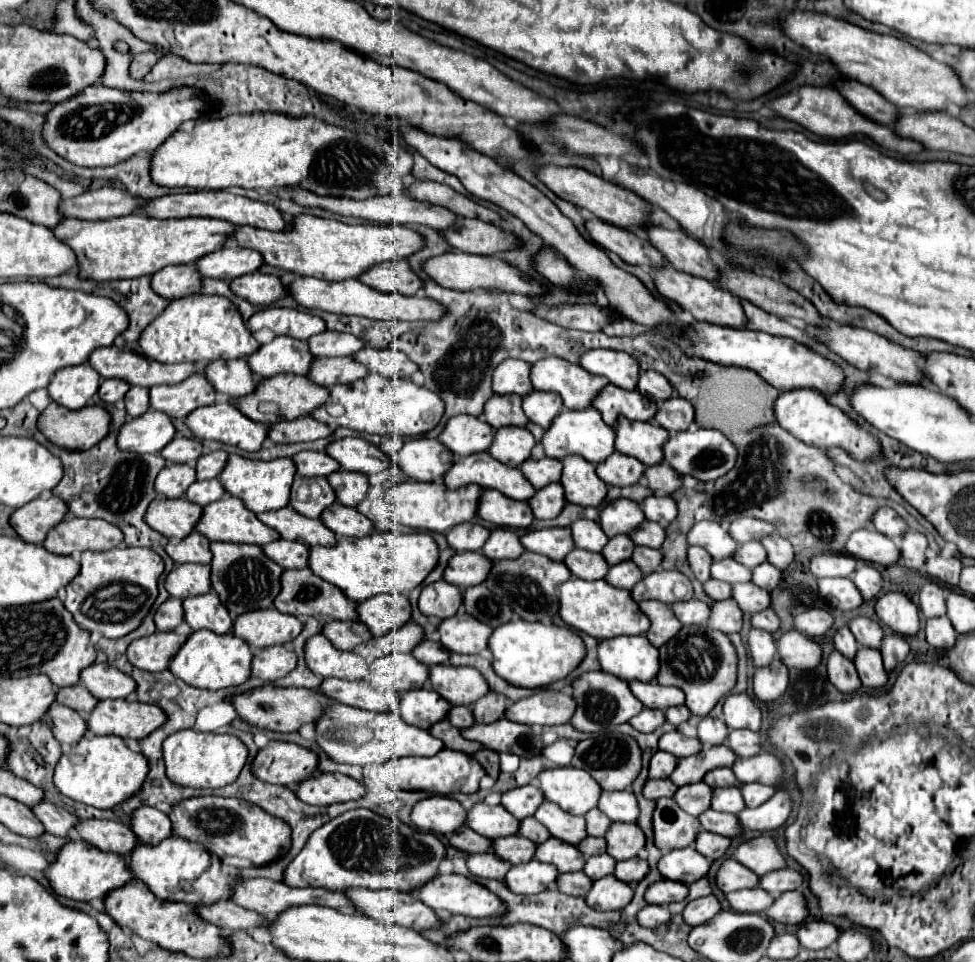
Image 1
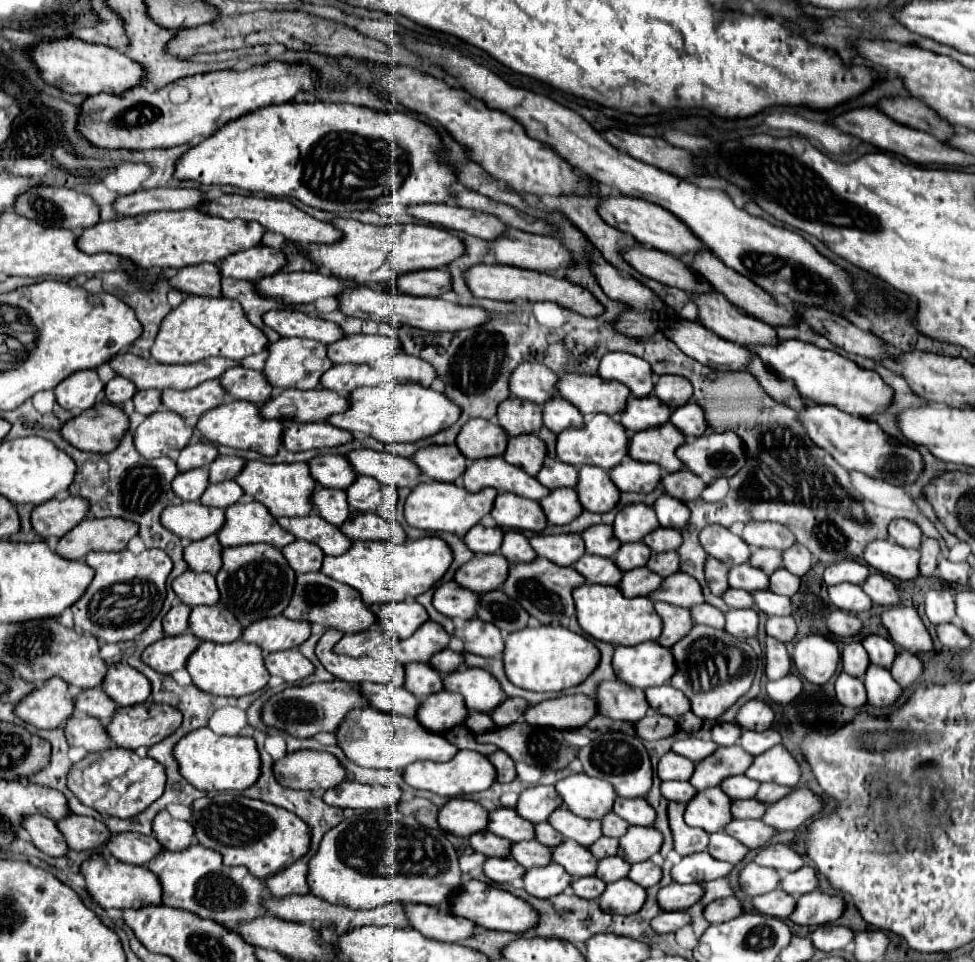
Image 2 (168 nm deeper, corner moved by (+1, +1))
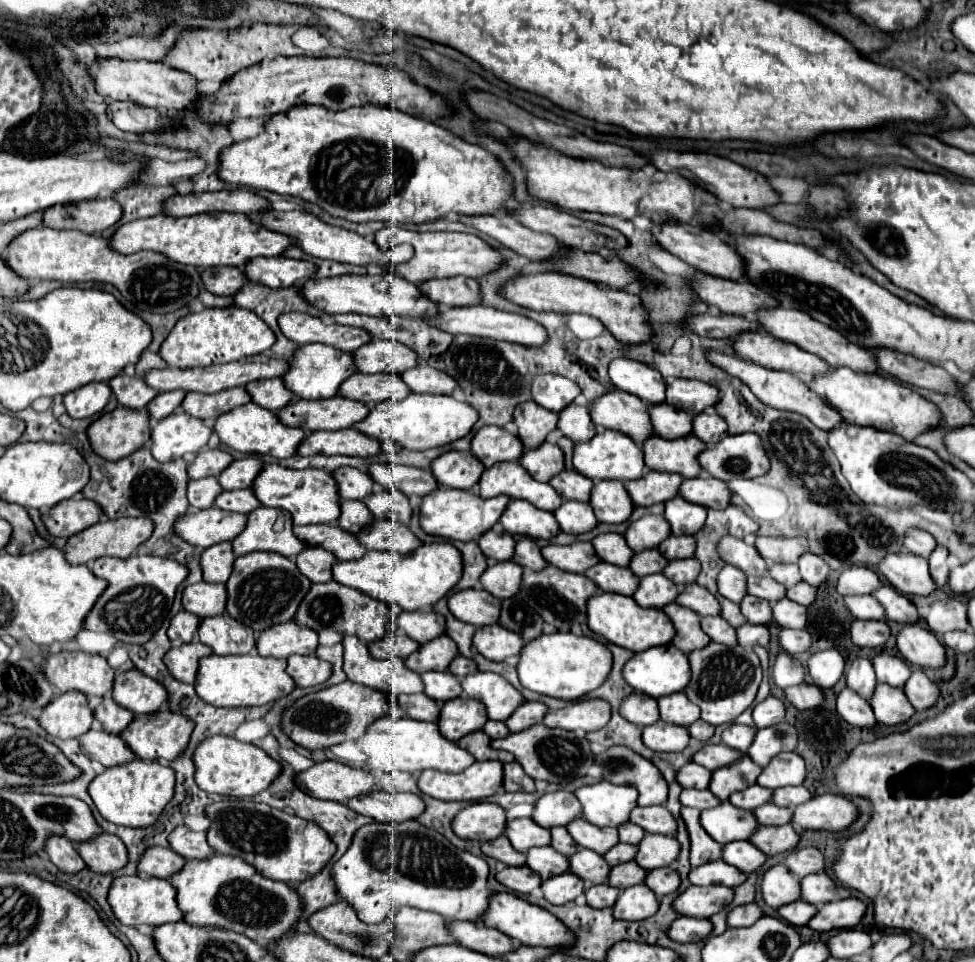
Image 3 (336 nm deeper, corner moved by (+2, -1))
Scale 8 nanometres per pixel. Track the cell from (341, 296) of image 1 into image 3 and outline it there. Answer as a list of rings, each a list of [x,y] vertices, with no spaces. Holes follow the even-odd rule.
[[[489,306],[443,308],[429,322],[433,326],[443,328],[449,334],[469,334],[469,336],[481,336],[481,338],[491,338],[491,340],[505,340],[505,342],[515,342],[515,344],[527,346],[527,348],[539,348],[549,340],[547,330],[541,324],[537,324],[535,320],[521,316],[521,314],[511,314],[511,312],[503,312],[503,310],[497,310],[497,308],[489,308]]]

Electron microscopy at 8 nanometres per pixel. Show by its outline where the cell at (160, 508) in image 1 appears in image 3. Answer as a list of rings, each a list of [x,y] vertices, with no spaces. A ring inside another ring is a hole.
[[[209,508],[183,516],[183,520],[175,524],[175,532],[191,546],[199,546],[205,550],[213,544],[237,538],[245,526],[247,526],[245,514]]]

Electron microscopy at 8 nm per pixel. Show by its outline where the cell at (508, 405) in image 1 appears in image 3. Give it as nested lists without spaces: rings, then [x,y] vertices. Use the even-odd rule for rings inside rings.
[[[525,402],[515,408],[515,424],[519,428],[519,438],[523,440],[527,450],[539,448],[547,434],[557,428],[559,416],[551,410],[545,410],[543,406],[535,402]]]

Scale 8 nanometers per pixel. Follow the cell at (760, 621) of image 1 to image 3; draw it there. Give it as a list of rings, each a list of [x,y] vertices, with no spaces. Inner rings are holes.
[[[785,628],[779,634],[779,642],[781,642],[781,646],[791,656],[797,656],[797,654],[805,654],[811,648],[813,636],[807,630],[791,630],[791,628]]]

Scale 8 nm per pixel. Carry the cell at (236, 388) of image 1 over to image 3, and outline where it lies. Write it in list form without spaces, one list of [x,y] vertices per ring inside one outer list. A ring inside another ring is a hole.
[[[255,380],[255,384],[247,384],[247,392],[255,404],[271,412],[279,412],[291,400],[295,400],[295,394],[285,386],[283,380]]]

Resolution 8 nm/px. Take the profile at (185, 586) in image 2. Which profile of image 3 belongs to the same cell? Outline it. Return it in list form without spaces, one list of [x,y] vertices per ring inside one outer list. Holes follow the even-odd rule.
[[[199,582],[183,590],[183,608],[199,618],[219,616],[225,612],[227,588],[225,584]]]

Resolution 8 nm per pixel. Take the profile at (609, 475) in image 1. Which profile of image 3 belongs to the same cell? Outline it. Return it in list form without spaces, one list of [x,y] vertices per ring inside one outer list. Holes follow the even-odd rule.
[[[649,470],[641,480],[625,482],[627,492],[631,494],[631,500],[637,506],[653,506],[659,502],[667,502],[675,496],[679,496],[683,476],[679,474],[667,474],[667,472],[655,472]]]

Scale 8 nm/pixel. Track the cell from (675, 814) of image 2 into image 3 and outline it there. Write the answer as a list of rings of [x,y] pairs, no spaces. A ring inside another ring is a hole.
[[[683,808],[681,810],[681,816],[687,824],[687,830],[689,830],[689,836],[691,836],[691,866],[697,868],[699,864],[707,864],[707,862],[713,862],[713,860],[719,860],[721,858],[721,850],[723,850],[723,844],[715,842],[707,832],[705,828],[697,822],[699,820],[699,810],[693,810],[693,808]]]

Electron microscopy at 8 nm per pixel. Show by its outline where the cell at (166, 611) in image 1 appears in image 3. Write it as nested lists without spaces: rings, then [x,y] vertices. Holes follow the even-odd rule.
[[[181,610],[179,614],[173,616],[171,626],[169,626],[169,630],[167,630],[167,636],[169,636],[169,640],[171,640],[175,646],[187,644],[187,642],[191,642],[191,640],[195,638],[199,624],[201,624],[201,620],[199,620],[195,614],[189,614],[189,612]]]

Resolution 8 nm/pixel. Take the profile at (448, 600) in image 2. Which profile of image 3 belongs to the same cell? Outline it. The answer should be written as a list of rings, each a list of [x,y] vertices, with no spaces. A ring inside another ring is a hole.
[[[481,588],[461,590],[449,598],[449,610],[461,622],[473,626],[497,624],[501,614],[501,600]]]

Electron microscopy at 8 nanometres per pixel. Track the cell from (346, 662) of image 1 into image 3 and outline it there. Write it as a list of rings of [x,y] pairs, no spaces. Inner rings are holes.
[[[345,636],[343,638],[343,648],[345,648],[345,664],[343,670],[347,674],[347,678],[351,682],[375,688],[375,690],[383,690],[383,692],[391,692],[391,694],[419,694],[423,692],[423,680],[417,672],[411,672],[405,666],[405,660],[401,658],[387,658],[387,660],[377,660],[369,654],[367,644],[361,642],[357,636]]]

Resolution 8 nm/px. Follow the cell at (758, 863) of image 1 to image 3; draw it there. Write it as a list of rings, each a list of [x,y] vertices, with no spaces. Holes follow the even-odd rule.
[[[797,848],[787,854],[785,864],[793,874],[805,878],[809,874],[825,870],[825,856],[817,848]]]

